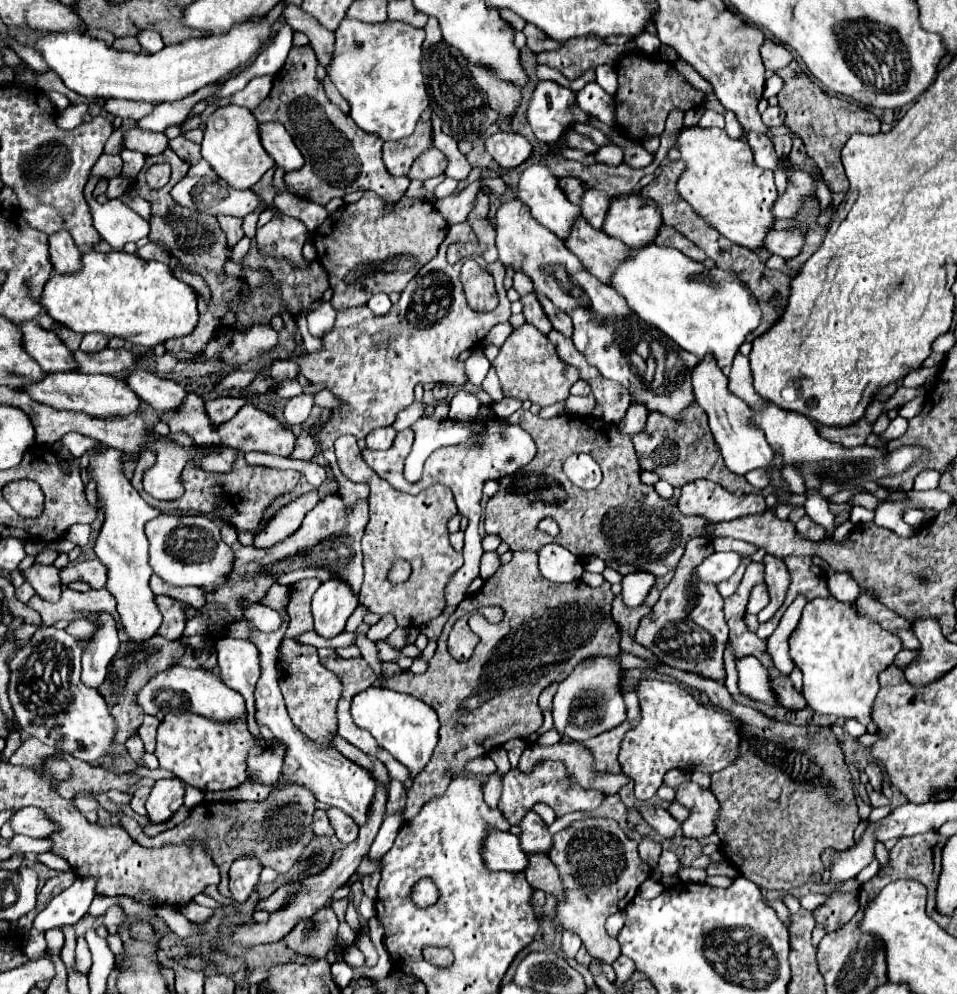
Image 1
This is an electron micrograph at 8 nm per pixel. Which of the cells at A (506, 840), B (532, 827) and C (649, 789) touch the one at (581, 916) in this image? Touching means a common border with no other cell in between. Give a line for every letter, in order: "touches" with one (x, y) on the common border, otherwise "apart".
A: apart
B: touches (551, 845)
C: apart

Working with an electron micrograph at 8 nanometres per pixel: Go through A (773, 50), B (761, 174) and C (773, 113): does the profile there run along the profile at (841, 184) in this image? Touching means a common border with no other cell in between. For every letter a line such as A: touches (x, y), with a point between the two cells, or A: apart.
A: touches (784, 66)
B: apart
C: touches (784, 111)

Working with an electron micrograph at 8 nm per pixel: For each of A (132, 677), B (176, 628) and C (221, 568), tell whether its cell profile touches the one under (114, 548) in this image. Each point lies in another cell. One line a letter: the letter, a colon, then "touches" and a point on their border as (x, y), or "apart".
A: touches (142, 641)
B: touches (159, 612)
C: touches (149, 543)

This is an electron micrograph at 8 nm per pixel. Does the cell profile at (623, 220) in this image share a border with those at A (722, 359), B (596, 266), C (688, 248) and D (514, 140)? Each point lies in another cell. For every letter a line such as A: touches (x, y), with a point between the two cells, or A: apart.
A: touches (643, 245)
B: touches (616, 238)
C: touches (658, 233)
D: apart

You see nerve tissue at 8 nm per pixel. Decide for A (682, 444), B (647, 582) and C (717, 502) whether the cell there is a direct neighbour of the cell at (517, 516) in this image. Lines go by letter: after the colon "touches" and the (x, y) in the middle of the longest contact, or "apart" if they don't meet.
A: touches (636, 453)
B: touches (641, 571)
C: touches (693, 514)

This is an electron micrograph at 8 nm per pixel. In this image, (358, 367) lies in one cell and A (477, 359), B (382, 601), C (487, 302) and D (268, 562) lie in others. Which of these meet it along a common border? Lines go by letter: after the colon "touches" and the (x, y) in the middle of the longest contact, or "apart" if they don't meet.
A: touches (465, 371)
B: touches (342, 470)
C: touches (464, 291)
D: touches (347, 501)

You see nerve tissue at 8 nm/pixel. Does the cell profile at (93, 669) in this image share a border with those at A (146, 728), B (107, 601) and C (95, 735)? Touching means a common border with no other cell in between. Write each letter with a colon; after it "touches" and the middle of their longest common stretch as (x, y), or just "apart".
A: apart
B: touches (114, 621)
C: touches (81, 673)

